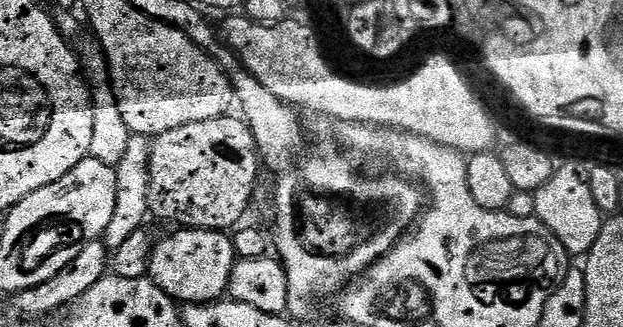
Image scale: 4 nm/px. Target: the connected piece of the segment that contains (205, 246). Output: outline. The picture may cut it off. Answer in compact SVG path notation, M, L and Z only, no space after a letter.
M175 229L175 234L153 243L148 277L178 304L217 302L229 291L232 268L236 261L234 240L217 230Z

